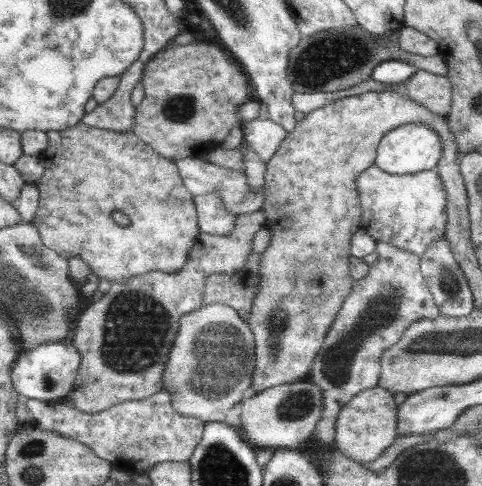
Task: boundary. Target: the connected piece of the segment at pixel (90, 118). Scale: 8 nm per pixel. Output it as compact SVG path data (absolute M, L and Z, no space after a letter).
M139 59L135 60L120 75L120 82L113 95L98 104L90 113L85 112L81 122L89 127L132 132L135 127L136 106L131 103L130 95L134 87L142 81L144 64Z

